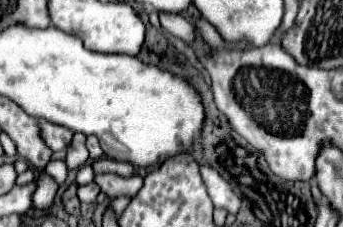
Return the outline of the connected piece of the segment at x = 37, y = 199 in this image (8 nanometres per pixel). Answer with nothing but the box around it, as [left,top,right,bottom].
[33,177,57,211]

